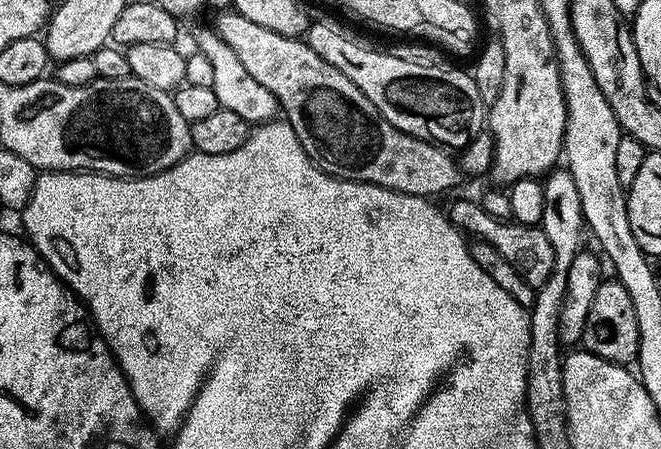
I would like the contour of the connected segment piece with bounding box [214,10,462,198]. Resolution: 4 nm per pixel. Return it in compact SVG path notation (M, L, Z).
M224 10L217 16L220 17L214 23L214 30L219 34L220 40L226 42L226 46L230 46L234 54L238 54L238 62L246 66L246 70L257 82L266 86L270 94L274 94L279 111L294 130L302 150L306 150L312 163L323 172L342 180L377 184L395 192L425 198L436 198L432 196L459 186L462 173L451 151L390 126L390 122L386 122L386 118L378 114L374 102L370 102L370 98L366 98L366 94L362 94L362 90L358 90L358 86L354 86L354 82L350 82L350 78L346 78L342 70L334 70L330 62L318 58L318 54L314 54L314 50L310 50L303 39L274 34L274 30L266 30L266 26L250 22L235 10Z

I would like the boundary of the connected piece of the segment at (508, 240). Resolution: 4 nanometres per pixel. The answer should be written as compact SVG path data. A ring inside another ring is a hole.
M456 200L449 208L446 208L446 215L451 220L455 228L459 228L461 233L468 234L472 231L476 235L477 241L494 246L514 270L525 282L534 289L540 288L542 282L550 276L554 268L554 250L550 247L550 242L546 239L546 234L537 225L522 225L515 222L503 224L500 220L495 220L484 208L479 208L472 200Z

